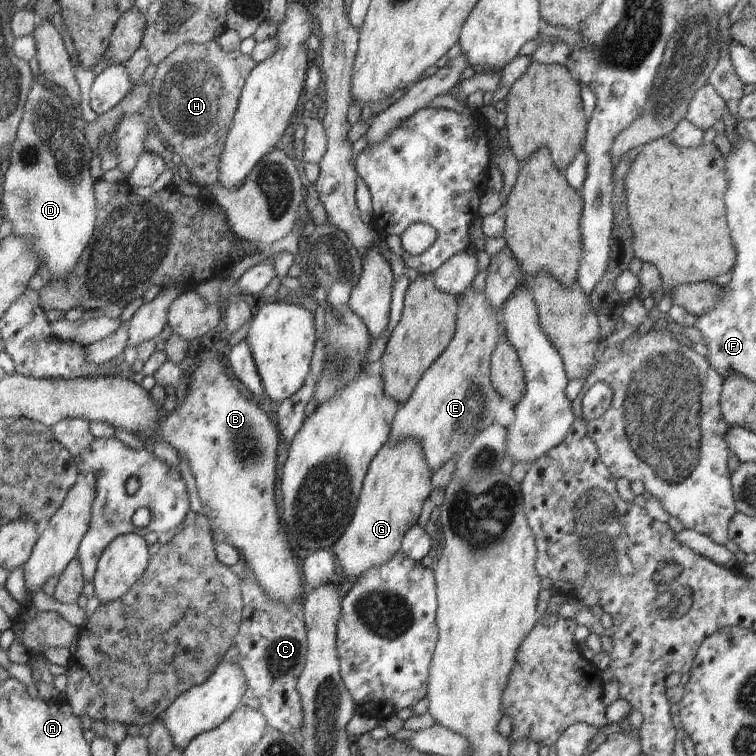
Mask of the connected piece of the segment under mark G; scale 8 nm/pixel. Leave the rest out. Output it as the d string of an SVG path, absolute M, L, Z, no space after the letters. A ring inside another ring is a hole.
M390 439L371 461L350 525L332 547L345 578L358 578L372 566L382 566L398 550L410 528L416 525L421 509L431 494L431 474L421 445L413 439Z

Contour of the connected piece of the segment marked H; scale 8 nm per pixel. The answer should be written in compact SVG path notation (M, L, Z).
M217 41L182 44L168 56L150 84L148 103L156 135L167 151L180 155L188 168L188 182L208 188L218 181L218 166L223 147L235 116L241 91L257 66L240 50L229 51Z

